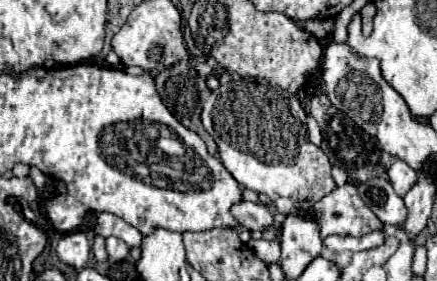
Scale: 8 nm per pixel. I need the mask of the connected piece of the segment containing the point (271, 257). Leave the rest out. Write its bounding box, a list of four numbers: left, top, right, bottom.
[247,239,281,263]

